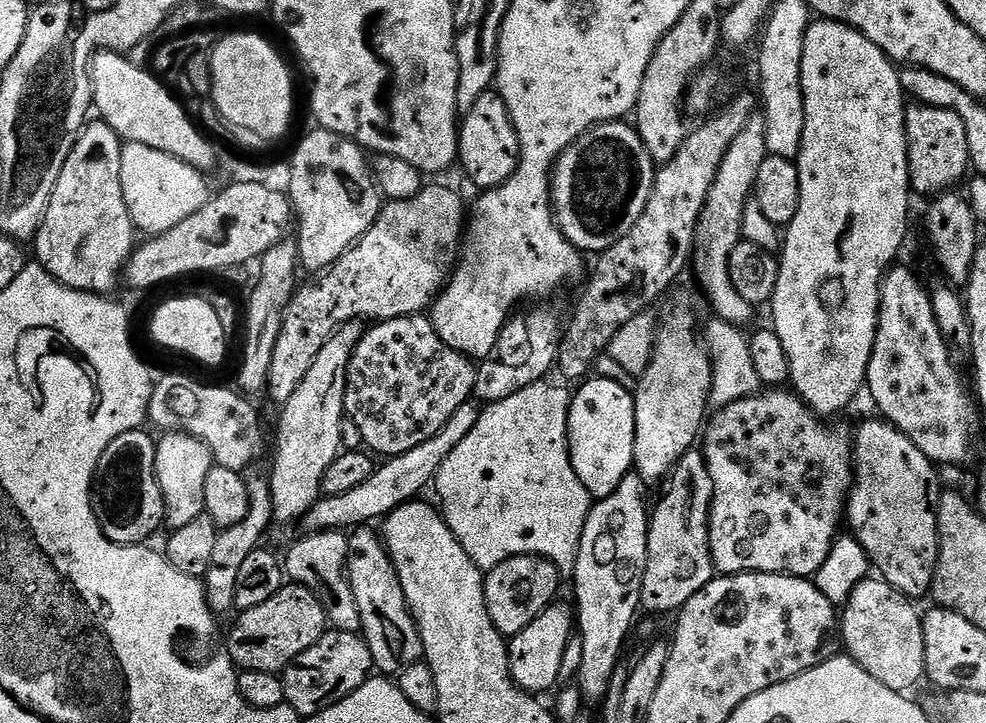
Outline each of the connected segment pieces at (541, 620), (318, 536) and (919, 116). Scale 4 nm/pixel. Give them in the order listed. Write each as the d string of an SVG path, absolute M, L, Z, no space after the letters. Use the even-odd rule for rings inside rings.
M554 602L526 630L508 640L508 665L513 682L524 692L541 694L560 684L562 670L562 654L566 654L566 646L574 638L574 612L561 602Z
M343 531L310 532L283 557L282 563L287 579L316 593L318 602L326 614L329 625L337 632L360 632L360 615L354 602L352 587L345 575L348 567L348 536Z
M919 102L907 105L904 113L908 143L908 183L911 191L920 196L935 198L942 192L953 191L960 179L969 175L966 122L954 110L926 106Z

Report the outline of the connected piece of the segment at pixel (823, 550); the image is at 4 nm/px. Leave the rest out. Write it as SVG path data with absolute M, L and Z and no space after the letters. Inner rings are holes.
M764 390L757 395L747 396L730 406L721 408L715 414L717 416L713 415L707 421L702 432L702 451L704 460L708 463L710 482L713 486L712 509L708 515L713 569L725 576L737 576L743 572L781 572L784 576L815 577L822 562L826 562L826 554L830 554L832 544L841 531L842 521L846 516L846 501L854 483L853 433L847 432L844 428L832 428L828 432L827 426L824 425L827 423L817 418L812 409L792 390Z

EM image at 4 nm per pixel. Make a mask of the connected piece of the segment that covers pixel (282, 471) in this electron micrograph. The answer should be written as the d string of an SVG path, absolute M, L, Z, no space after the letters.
M359 323L344 324L318 350L318 358L306 370L298 390L279 409L280 429L276 432L276 461L272 464L272 519L277 525L303 521L322 493L322 478L330 462L339 456L340 427L344 415L344 391L350 358L358 346L362 328Z

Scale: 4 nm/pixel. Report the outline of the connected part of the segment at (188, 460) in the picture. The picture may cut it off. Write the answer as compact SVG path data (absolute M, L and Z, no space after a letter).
M179 430L169 431L156 440L156 477L164 499L164 524L175 530L204 515L206 474L214 466L212 451L198 438Z

